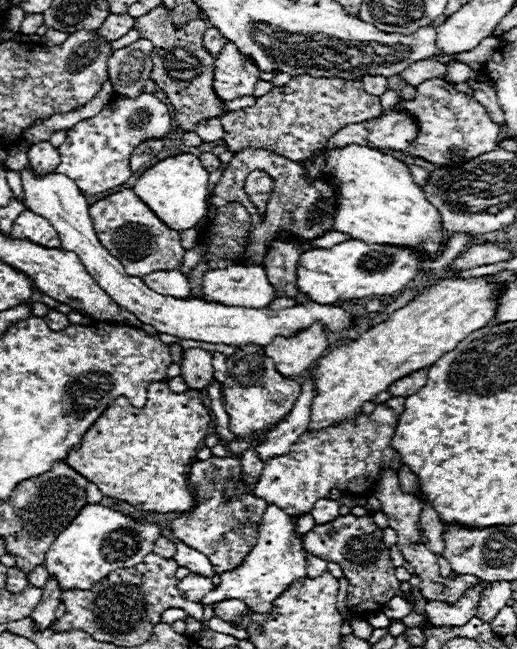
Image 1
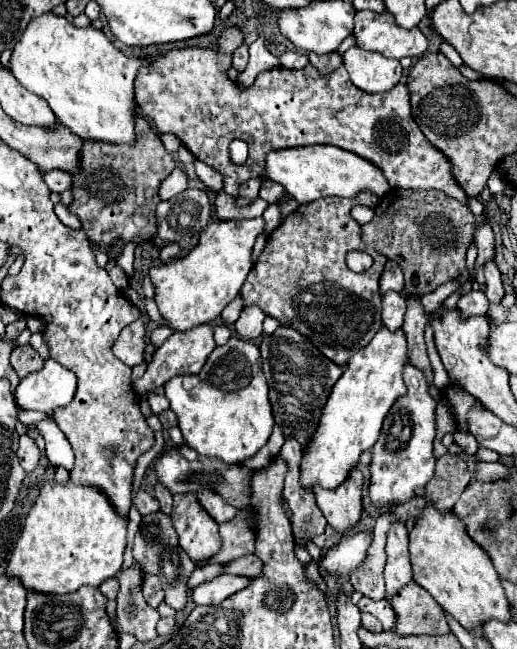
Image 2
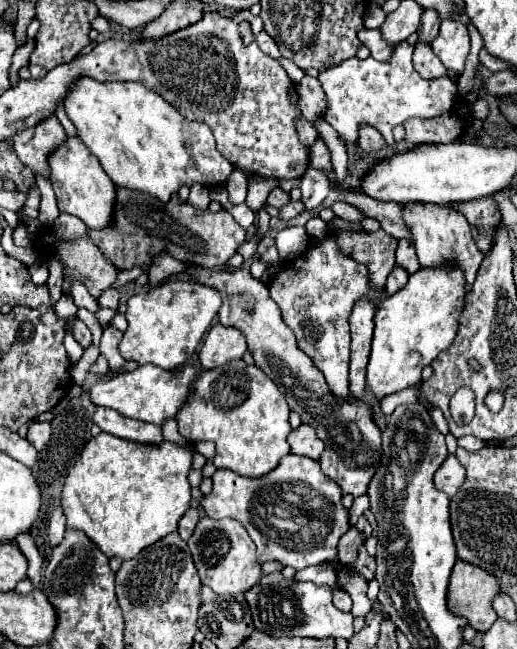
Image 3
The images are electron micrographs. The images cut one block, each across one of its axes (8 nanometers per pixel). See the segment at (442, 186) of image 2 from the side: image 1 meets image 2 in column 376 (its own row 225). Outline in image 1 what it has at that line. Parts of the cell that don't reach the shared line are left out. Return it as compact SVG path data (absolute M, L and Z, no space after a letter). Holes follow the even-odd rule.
M130 188L110 194L90 206L90 216L100 242L116 256L130 276L146 276L156 270L178 268L184 256L180 232L168 228Z

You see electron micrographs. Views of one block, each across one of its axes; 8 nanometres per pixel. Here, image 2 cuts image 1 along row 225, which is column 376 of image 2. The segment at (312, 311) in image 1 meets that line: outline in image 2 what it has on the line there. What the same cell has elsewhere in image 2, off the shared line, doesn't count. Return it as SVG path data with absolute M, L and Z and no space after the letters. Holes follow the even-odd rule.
M358 46L344 52L344 68L356 88L372 94L392 90L402 78L400 60L390 60L380 52L366 52Z

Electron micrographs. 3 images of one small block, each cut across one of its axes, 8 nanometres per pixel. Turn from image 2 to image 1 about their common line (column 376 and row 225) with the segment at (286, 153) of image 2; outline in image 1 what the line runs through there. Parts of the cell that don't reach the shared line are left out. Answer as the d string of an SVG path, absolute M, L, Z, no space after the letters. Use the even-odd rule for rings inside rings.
M178 154L164 158L152 168L148 168L136 180L134 192L172 230L188 230L194 228L206 216L206 184L208 172L200 164L200 158L194 154Z

